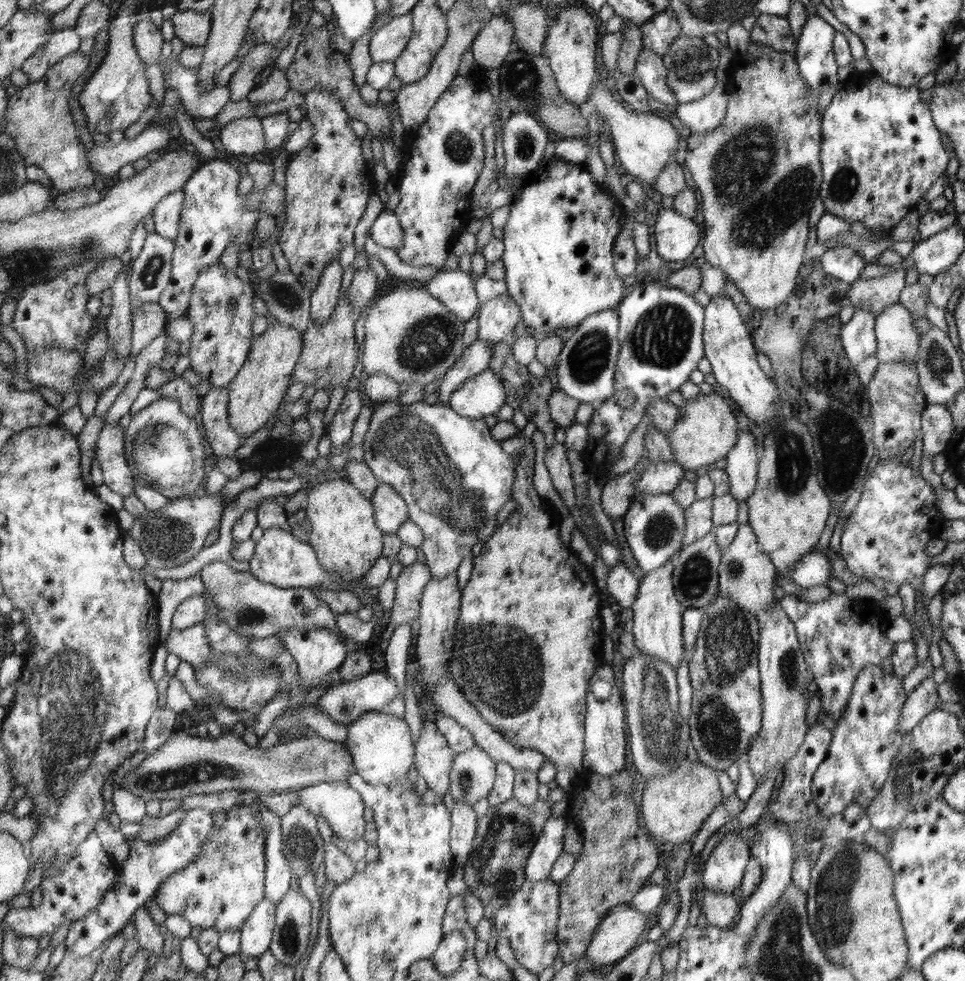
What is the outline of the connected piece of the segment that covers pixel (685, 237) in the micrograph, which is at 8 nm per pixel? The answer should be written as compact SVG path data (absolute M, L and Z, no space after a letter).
M660 207L651 229L653 254L660 260L686 260L700 242L700 226L673 208Z

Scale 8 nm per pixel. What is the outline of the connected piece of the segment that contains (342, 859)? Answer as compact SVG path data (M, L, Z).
M316 816L316 827L324 841L325 875L328 879L334 879L337 884L344 884L356 874L356 863L332 842L333 830L322 816Z

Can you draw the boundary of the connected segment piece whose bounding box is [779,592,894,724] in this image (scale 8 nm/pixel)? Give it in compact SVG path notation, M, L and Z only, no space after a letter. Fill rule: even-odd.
M832 592L828 600L817 604L792 595L785 595L779 602L797 630L802 654L822 695L821 709L831 714L836 724L847 708L859 672L867 666L882 664L884 658L890 658L894 642L886 642L884 632L891 619L886 618L885 613L874 614L874 624L870 620L872 614L866 614L868 606L852 602L848 596L836 592Z

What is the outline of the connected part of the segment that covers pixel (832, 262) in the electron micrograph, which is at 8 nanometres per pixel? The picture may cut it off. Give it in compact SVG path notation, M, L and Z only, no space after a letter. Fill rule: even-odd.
M847 246L826 250L818 262L825 274L848 284L854 283L866 268L866 264L869 264L863 256Z

